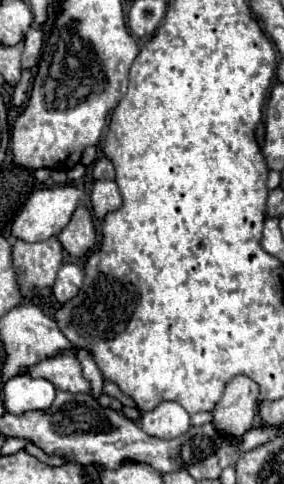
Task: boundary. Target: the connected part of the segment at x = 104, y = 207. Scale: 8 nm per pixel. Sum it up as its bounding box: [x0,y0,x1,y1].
[91,180,121,220]

